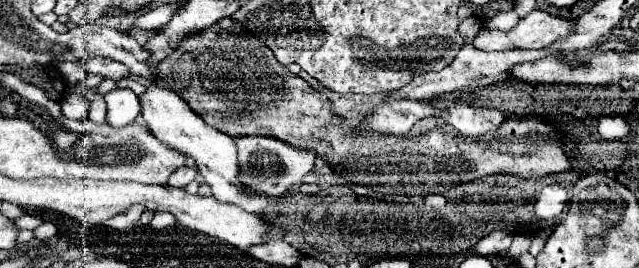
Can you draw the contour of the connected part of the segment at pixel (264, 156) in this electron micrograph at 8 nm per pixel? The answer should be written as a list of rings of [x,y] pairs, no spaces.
[[[234,137],[238,145],[238,161],[240,171],[244,173],[244,181],[252,185],[252,189],[260,189],[262,193],[284,193],[292,185],[298,185],[302,177],[312,171],[316,153],[312,149],[292,147],[276,137]]]

